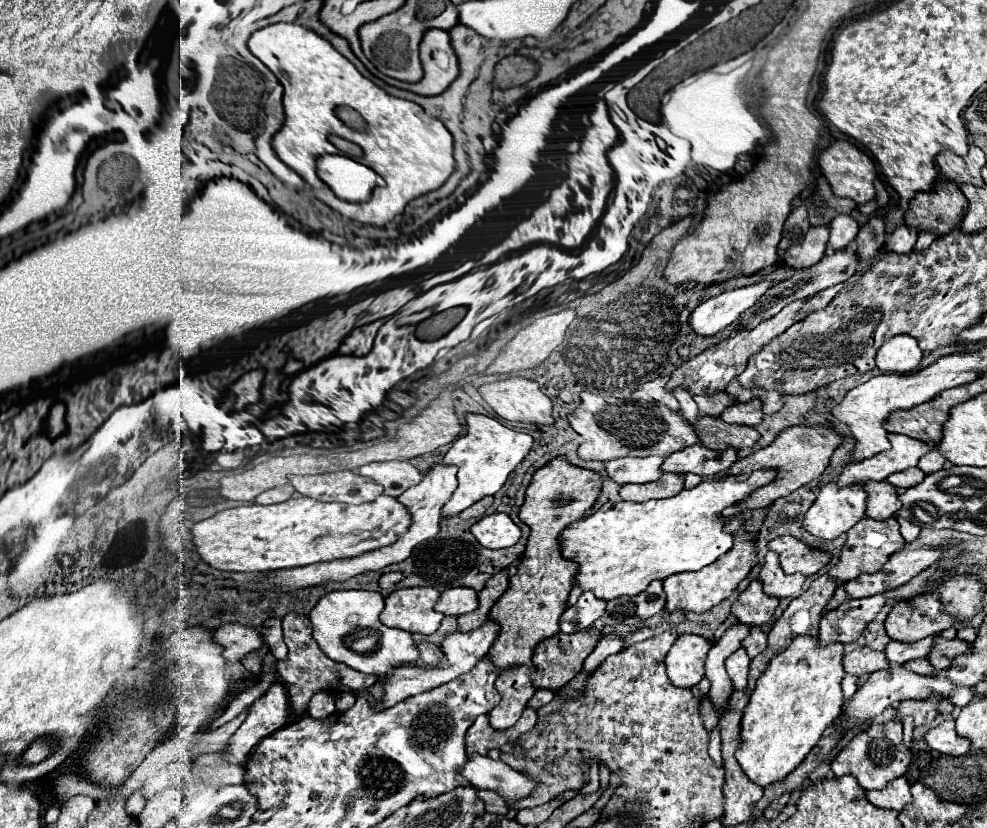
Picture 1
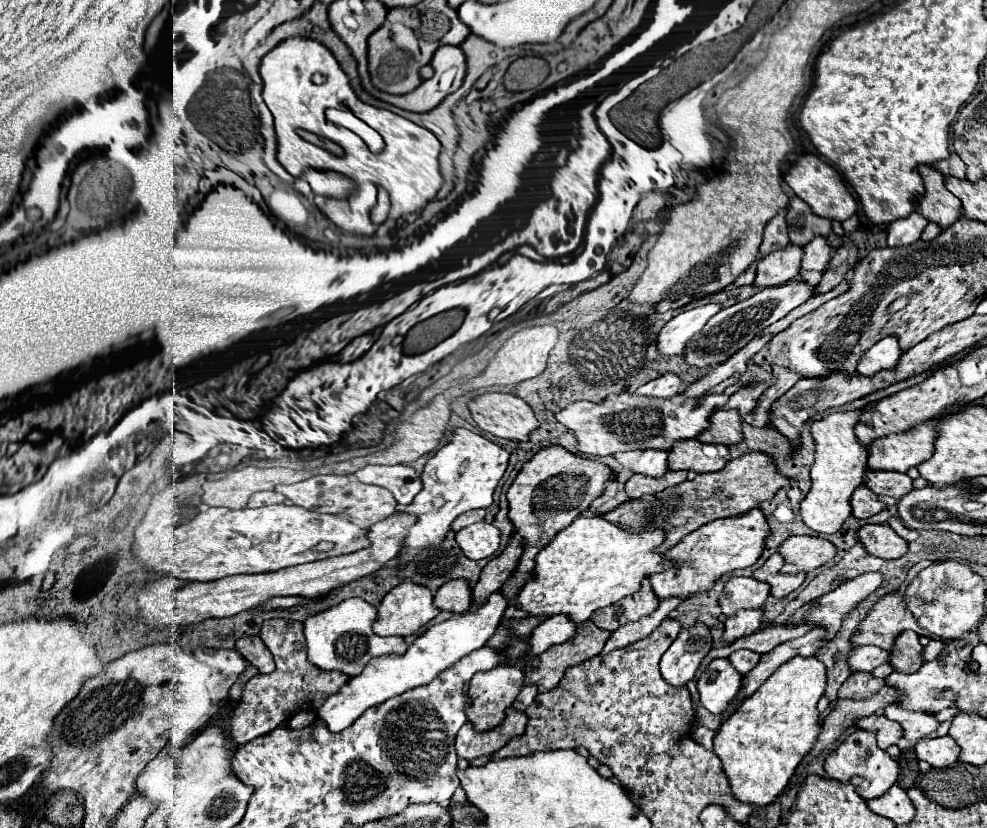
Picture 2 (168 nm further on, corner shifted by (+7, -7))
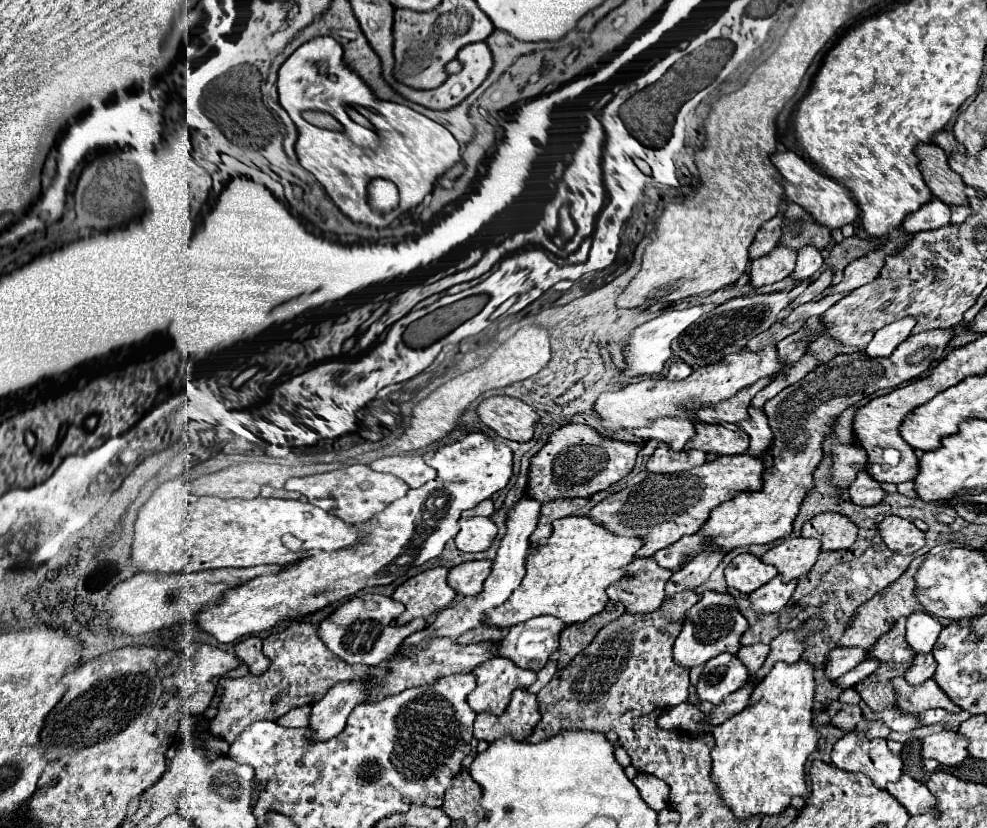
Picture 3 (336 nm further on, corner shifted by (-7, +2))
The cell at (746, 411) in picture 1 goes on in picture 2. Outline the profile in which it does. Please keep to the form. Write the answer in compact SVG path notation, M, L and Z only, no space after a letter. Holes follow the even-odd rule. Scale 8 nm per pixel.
M774 378L770 382L760 382L758 386L754 388L740 388L738 392L734 392L728 400L726 406L722 406L722 410L738 410L740 416L746 416L750 412L754 412L756 404L758 404L758 398L760 394L774 382Z

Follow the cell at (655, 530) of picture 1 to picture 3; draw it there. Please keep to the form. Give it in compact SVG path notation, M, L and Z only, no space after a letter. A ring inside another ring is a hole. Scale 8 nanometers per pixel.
M564 517L556 519L552 535L536 541L536 545L528 549L524 581L504 605L484 615L486 625L510 629L540 615L552 615L566 625L588 621L606 605L608 585L618 581L624 575L624 565L636 559L634 553L642 547L642 539L608 533L602 525L588 521L588 517Z

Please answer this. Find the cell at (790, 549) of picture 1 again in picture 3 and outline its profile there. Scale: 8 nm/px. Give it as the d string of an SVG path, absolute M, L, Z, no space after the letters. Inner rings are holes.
M820 513L804 523L802 537L814 537L822 543L822 551L848 549L856 541L858 527L840 513Z

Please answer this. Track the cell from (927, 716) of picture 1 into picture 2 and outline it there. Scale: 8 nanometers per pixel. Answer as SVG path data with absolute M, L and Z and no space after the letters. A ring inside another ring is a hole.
M872 714L872 716L866 716L862 720L856 722L858 728L864 728L864 730L870 730L878 736L878 746L882 746L884 750L890 746L890 744L896 744L900 738L902 738L902 726L894 720L888 720L884 714Z

